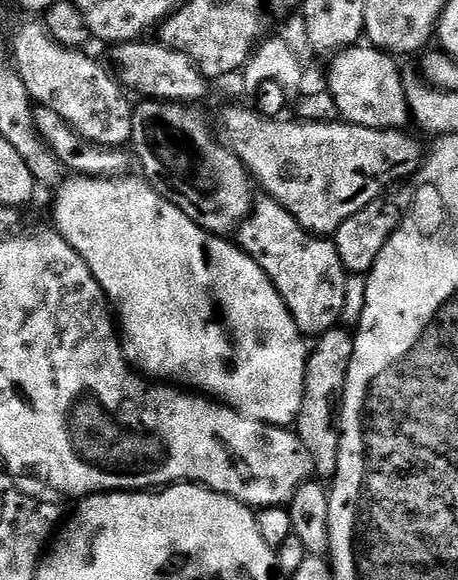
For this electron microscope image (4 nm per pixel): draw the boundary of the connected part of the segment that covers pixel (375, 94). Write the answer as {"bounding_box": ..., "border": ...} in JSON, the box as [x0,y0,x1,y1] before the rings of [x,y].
{"bounding_box":[326,46,412,129],"border":[[[352,46],[330,57],[331,69],[327,72],[326,91],[337,102],[340,117],[348,124],[360,124],[366,128],[406,129],[412,123],[411,107],[407,104],[407,85],[404,73],[399,73],[396,57],[374,46]]]}

